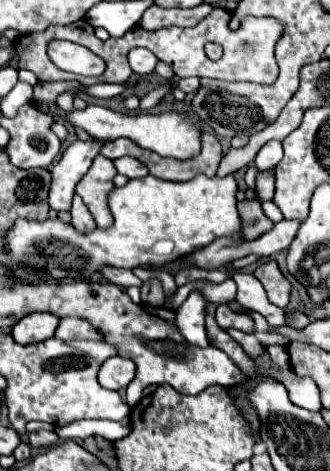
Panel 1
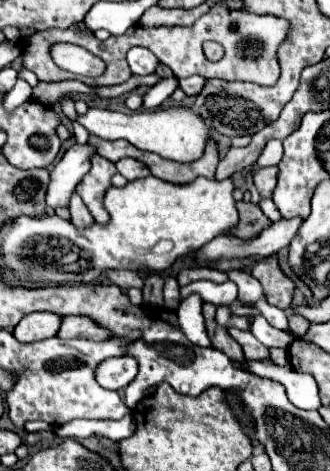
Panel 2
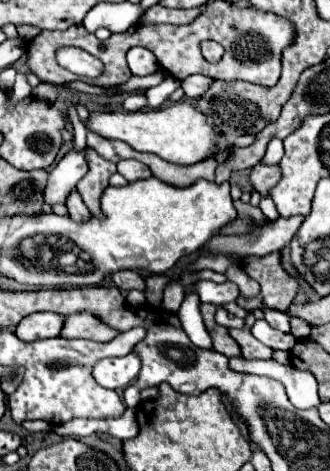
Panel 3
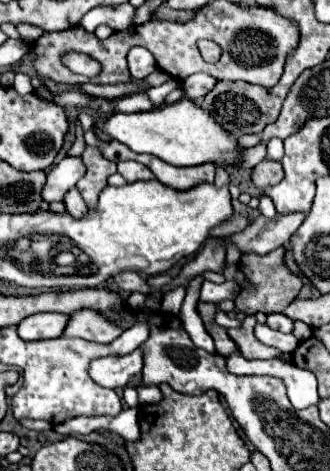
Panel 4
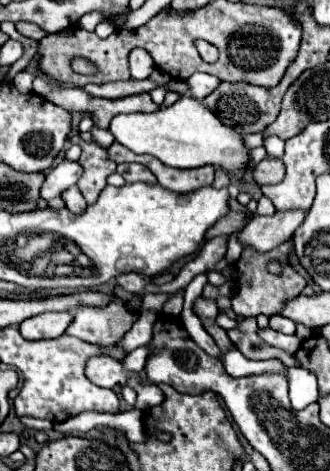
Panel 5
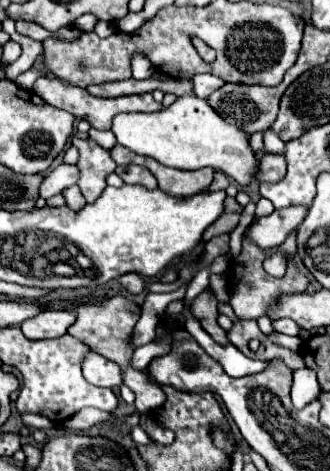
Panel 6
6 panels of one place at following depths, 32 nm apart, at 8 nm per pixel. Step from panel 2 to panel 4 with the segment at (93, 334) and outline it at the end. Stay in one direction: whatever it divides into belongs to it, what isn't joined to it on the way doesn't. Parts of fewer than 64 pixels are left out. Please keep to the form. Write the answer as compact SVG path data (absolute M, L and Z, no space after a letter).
M80 310L70 314L70 320L62 332L68 338L84 338L100 344L110 344L116 336L122 334L122 328L106 320L104 314L94 310Z

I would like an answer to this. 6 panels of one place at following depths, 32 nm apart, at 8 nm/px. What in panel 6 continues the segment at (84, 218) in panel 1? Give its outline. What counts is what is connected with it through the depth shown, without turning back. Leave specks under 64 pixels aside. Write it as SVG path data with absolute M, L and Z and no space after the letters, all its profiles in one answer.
M72 186L72 188L66 188L64 192L64 198L66 198L66 206L72 208L74 212L80 212L84 208L84 196L80 192L78 186Z

